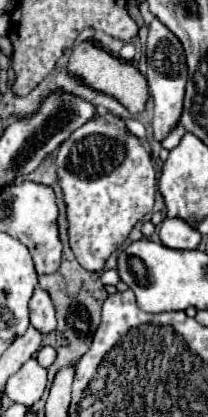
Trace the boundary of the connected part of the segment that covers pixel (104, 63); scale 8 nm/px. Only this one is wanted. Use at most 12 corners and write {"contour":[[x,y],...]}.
{"contour":[[92,42],[74,46],[68,72],[132,114],[148,98],[130,62]]}

